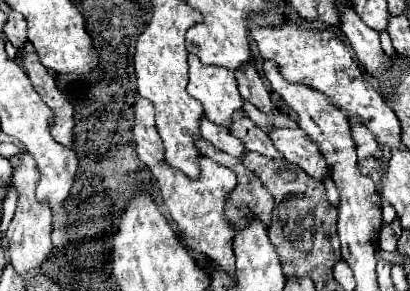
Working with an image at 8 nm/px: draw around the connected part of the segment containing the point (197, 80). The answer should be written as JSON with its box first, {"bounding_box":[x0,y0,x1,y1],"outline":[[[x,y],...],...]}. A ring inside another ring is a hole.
{"bounding_box":[186,55,242,127],"outline":[[[188,55],[188,65],[190,79],[186,91],[202,103],[204,115],[210,121],[230,127],[232,113],[242,111],[242,97],[234,73],[226,71],[226,67],[204,65],[196,55]]]}

